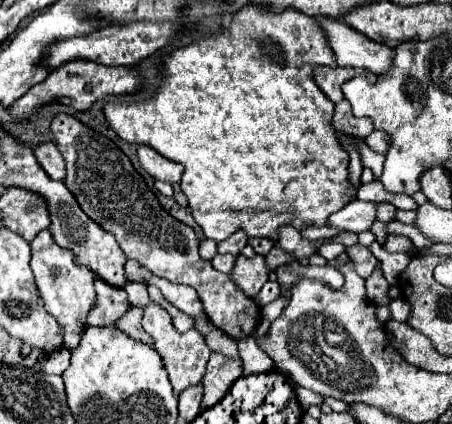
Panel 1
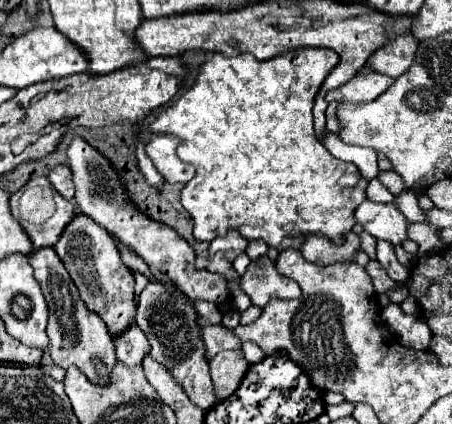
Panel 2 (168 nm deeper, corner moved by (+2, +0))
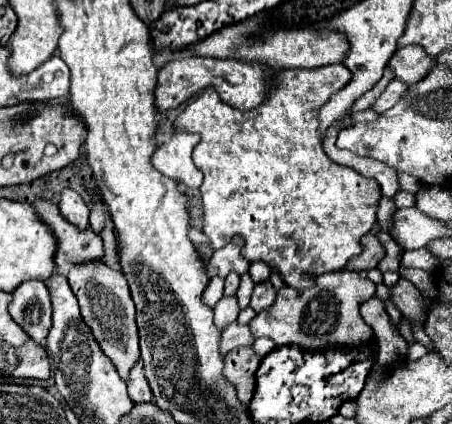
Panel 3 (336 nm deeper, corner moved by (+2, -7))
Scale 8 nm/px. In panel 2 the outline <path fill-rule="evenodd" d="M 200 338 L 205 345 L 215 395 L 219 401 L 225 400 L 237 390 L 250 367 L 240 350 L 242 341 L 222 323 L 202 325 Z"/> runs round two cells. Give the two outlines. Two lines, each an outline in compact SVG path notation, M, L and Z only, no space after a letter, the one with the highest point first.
M222 323L202 325L200 338L203 345L205 345L205 358L207 361L212 360L215 355L223 352L223 350L241 349L242 346L242 341Z
M240 349L223 350L208 364L214 392L219 401L225 400L237 390L250 367Z

